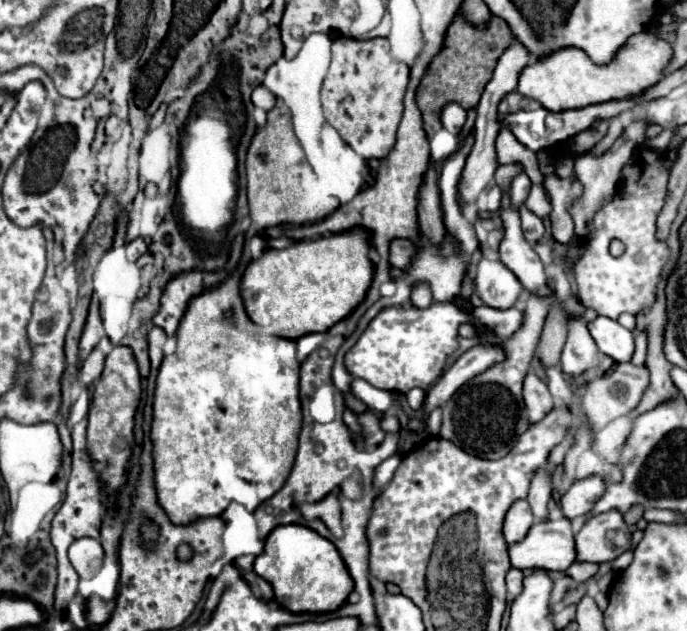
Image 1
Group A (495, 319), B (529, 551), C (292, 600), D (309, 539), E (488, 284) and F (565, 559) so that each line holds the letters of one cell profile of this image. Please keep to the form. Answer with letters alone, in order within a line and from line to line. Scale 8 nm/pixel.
A
B F
C D
E

